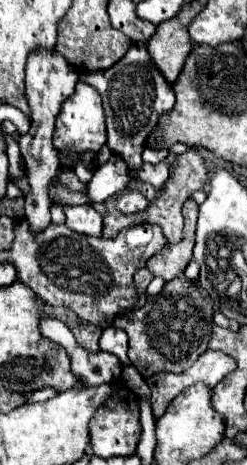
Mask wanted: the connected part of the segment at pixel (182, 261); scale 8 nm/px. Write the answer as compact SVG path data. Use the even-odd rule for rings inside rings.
M188 198L182 206L182 214L184 214L184 240L178 244L166 244L160 252L156 252L148 262L146 268L154 274L164 278L166 282L170 278L178 278L184 268L188 266L188 262L192 260L193 248L195 245L196 224L198 218L198 204Z

